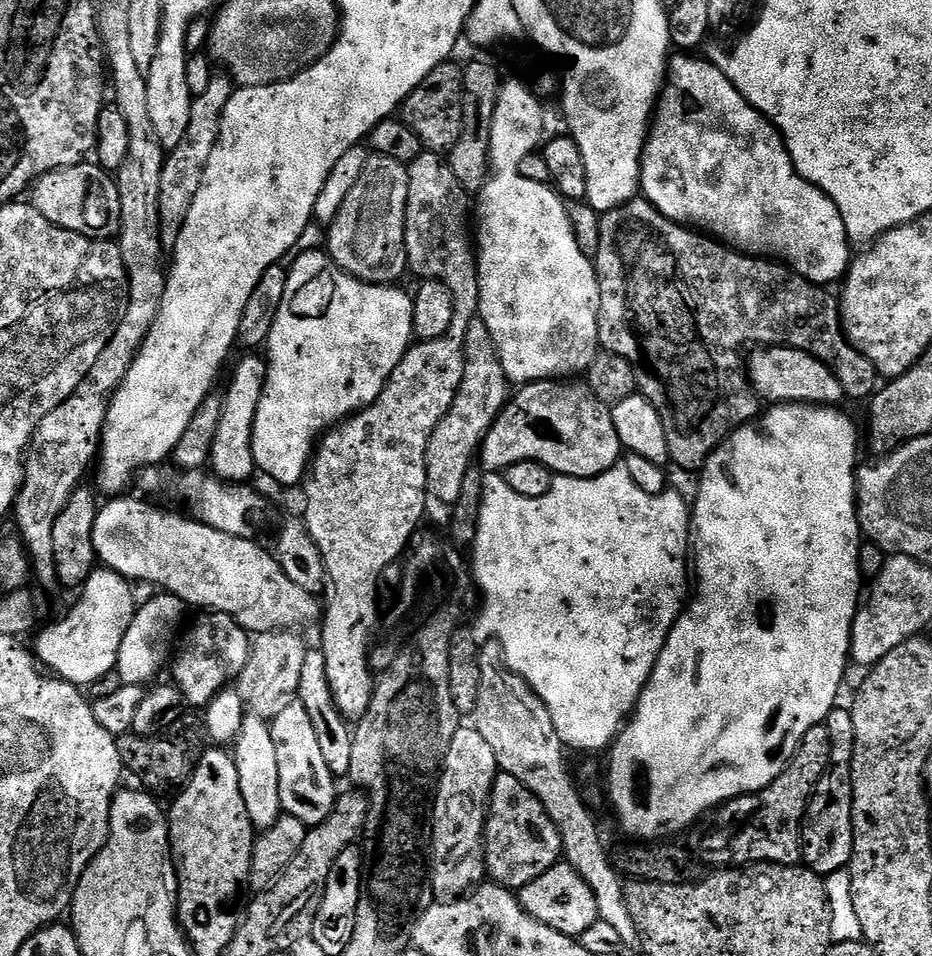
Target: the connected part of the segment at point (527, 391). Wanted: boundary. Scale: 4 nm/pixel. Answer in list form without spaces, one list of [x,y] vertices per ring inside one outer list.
[[[564,378],[533,380],[532,383],[523,385],[519,391],[517,396],[515,393],[504,405],[500,417],[492,423],[479,446],[478,464],[481,464],[479,467],[485,473],[500,474],[504,469],[514,466],[514,462],[527,460],[542,462],[542,466],[549,468],[556,476],[577,476],[578,478],[590,478],[617,467],[622,449],[618,430],[614,430],[611,407],[603,404],[588,389],[587,383],[569,382]]]

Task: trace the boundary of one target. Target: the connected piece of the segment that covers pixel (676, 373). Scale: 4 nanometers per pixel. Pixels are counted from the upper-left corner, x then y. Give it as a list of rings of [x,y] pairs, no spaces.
[[[637,198],[626,202],[622,206],[618,206],[614,210],[603,213],[600,217],[600,229],[602,230],[602,242],[598,246],[598,254],[594,258],[596,265],[596,277],[600,283],[600,313],[598,314],[598,334],[600,335],[600,347],[603,351],[613,352],[618,354],[622,358],[626,358],[636,367],[636,377],[638,378],[638,392],[639,395],[644,396],[654,406],[654,410],[658,410],[658,414],[662,418],[662,426],[666,430],[666,442],[668,443],[668,459],[674,465],[677,464],[684,472],[693,472],[693,474],[699,473],[703,469],[704,463],[710,458],[710,454],[715,448],[717,448],[723,440],[728,439],[728,435],[736,431],[738,428],[743,428],[746,424],[751,424],[761,415],[762,412],[762,401],[759,396],[756,395],[756,391],[752,389],[752,382],[748,379],[748,369],[746,367],[746,351],[744,347],[747,344],[756,344],[752,346],[771,346],[774,348],[797,348],[803,352],[808,352],[811,356],[818,357],[823,364],[832,368],[832,373],[838,378],[838,382],[842,382],[844,387],[844,395],[850,401],[861,400],[861,402],[867,401],[869,397],[875,393],[878,387],[878,373],[876,367],[870,362],[870,358],[866,358],[854,345],[849,344],[847,336],[844,335],[844,325],[840,322],[840,301],[835,295],[828,296],[829,289],[827,287],[811,284],[806,278],[802,278],[797,272],[792,271],[791,268],[785,266],[780,262],[769,263],[767,259],[759,256],[749,256],[743,252],[738,252],[734,248],[729,248],[727,244],[707,235],[701,234],[699,231],[693,230],[691,227],[685,226],[683,223],[666,218],[661,212],[658,211],[649,200],[643,198]]]

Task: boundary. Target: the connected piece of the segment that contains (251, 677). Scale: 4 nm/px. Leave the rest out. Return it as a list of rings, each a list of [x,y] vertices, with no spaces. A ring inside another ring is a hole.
[[[292,630],[257,632],[251,637],[249,656],[244,669],[234,680],[234,689],[241,696],[245,709],[253,716],[271,718],[281,704],[298,693],[298,681],[302,678],[302,662],[309,652],[309,645]]]

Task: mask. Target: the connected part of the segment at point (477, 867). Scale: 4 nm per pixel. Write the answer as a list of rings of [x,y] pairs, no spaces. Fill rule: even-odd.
[[[461,726],[450,742],[430,812],[430,880],[442,891],[452,892],[448,894],[467,893],[485,879],[484,821],[497,775],[494,750],[486,738],[474,726]]]

